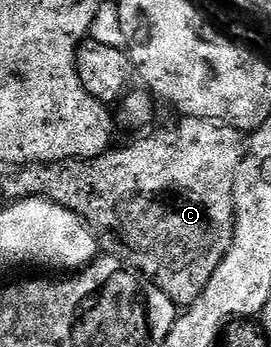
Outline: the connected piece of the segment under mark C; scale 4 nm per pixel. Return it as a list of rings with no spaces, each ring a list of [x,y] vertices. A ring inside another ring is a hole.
[[[197,117],[179,118],[177,125],[168,125],[165,129],[160,129],[157,133],[152,133],[149,137],[144,137],[141,141],[136,141],[133,145],[128,145],[125,149],[113,147],[102,155],[93,157],[71,157],[65,161],[50,161],[47,163],[37,163],[21,168],[16,177],[17,194],[20,195],[39,195],[47,197],[49,201],[57,201],[62,207],[74,211],[83,219],[85,225],[92,230],[96,237],[97,246],[107,256],[117,257],[119,261],[125,261],[132,268],[137,269],[143,277],[153,281],[160,290],[164,292],[172,304],[177,307],[189,307],[200,297],[200,293],[206,287],[222,263],[224,256],[231,249],[232,240],[235,237],[235,203],[232,192],[235,187],[235,175],[238,167],[242,163],[246,152],[246,137],[243,132],[229,125],[223,125],[220,121],[203,121]]]

